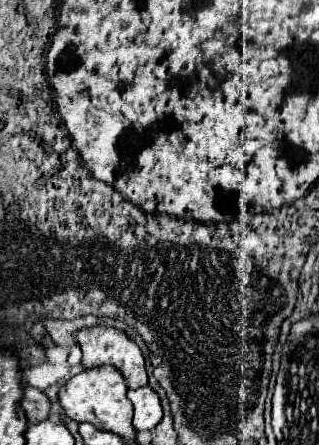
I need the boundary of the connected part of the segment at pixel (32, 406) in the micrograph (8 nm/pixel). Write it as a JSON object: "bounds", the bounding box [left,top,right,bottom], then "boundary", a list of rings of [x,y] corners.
{"bounds":[21,384,49,422],"boundary":[[[25,384],[23,386],[23,398],[21,398],[21,408],[25,410],[29,422],[39,422],[45,420],[49,416],[49,398],[45,396],[45,392]]]}

